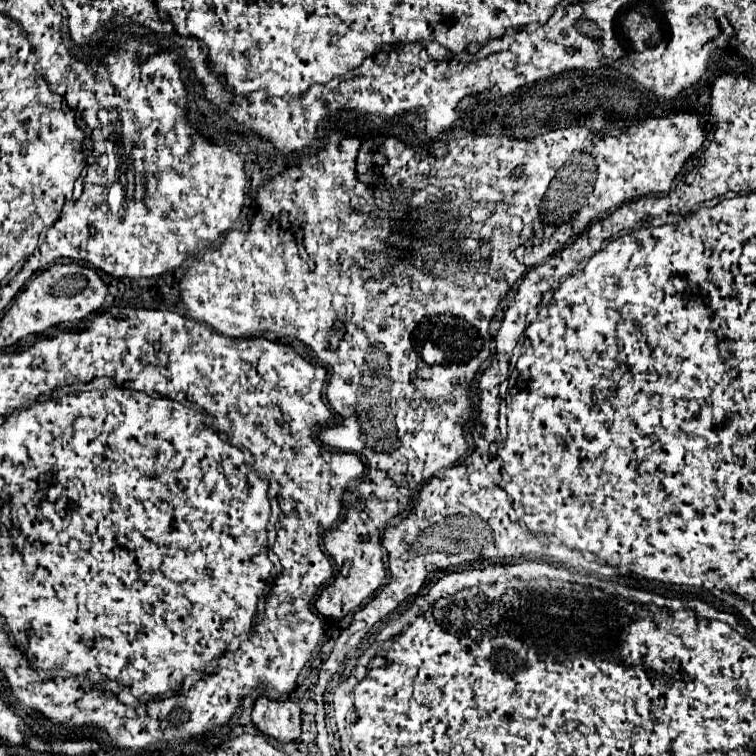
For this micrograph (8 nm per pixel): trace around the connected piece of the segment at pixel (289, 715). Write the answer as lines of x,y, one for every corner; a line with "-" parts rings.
259,695
253,707
253,725
279,743
291,743
301,735
301,709
297,703

